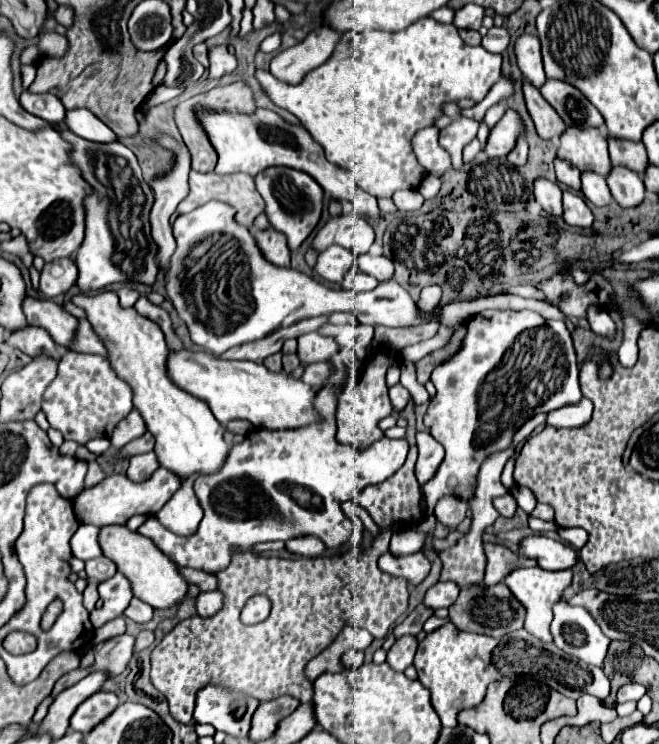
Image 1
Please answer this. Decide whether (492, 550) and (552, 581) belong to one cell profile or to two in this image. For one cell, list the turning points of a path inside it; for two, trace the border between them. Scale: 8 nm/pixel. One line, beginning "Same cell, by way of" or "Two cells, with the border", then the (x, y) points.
Two cells, with the border (504, 581), (505, 577), (508, 576), (508, 574), (510, 572), (513, 572), (514, 570), (520, 568), (531, 568), (537, 565)

